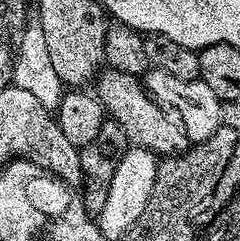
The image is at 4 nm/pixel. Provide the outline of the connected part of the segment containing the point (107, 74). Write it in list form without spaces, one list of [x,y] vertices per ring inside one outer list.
[[[112,69],[102,70],[95,80],[95,94],[102,105],[105,106],[108,118],[115,120],[125,130],[125,136],[129,138],[132,146],[147,149],[158,157],[172,157],[189,150],[191,144],[187,133],[181,128],[180,122],[166,108],[162,107],[156,99],[150,96],[138,76]]]

